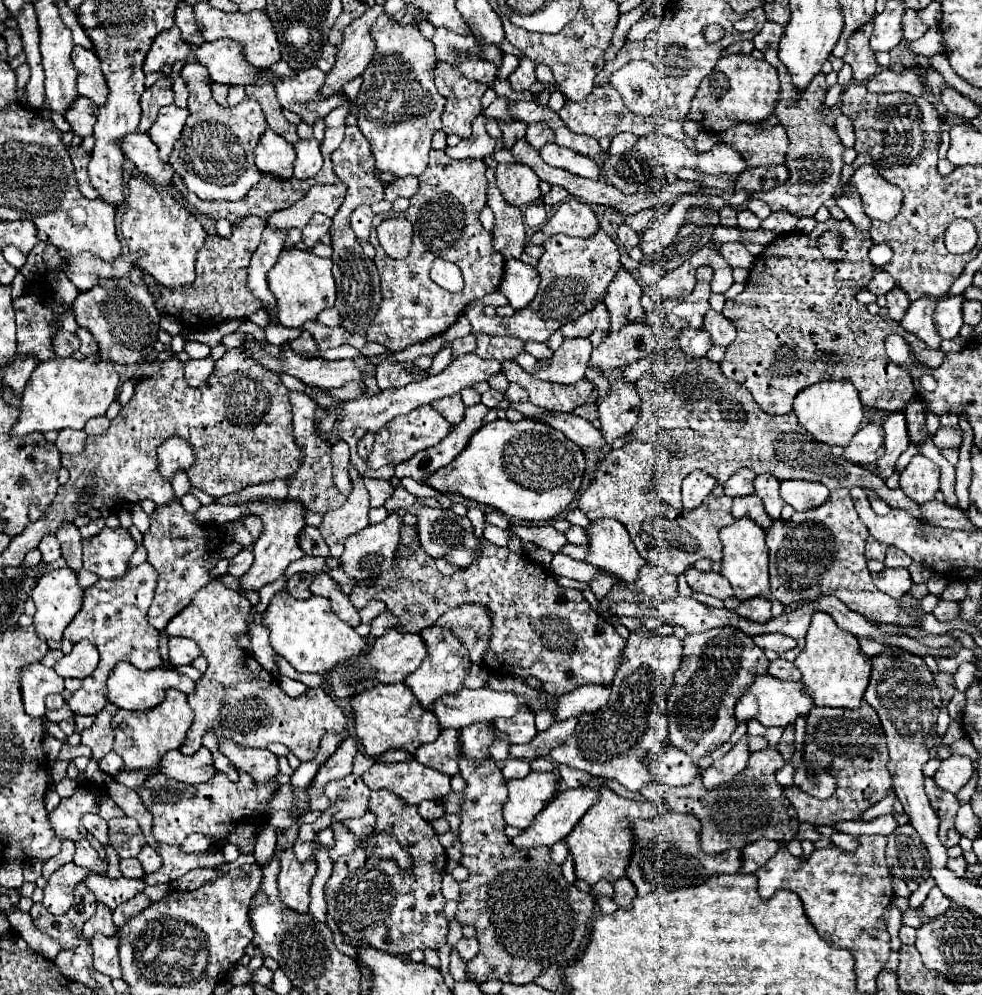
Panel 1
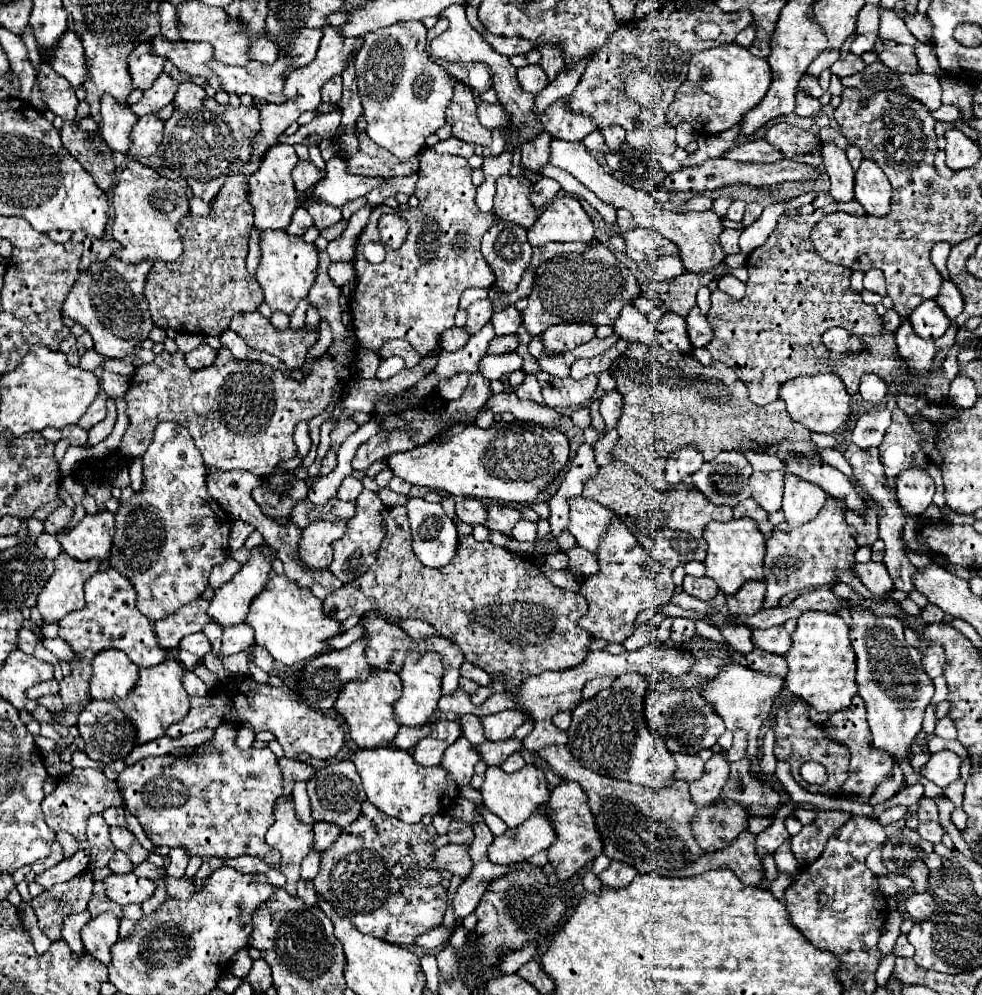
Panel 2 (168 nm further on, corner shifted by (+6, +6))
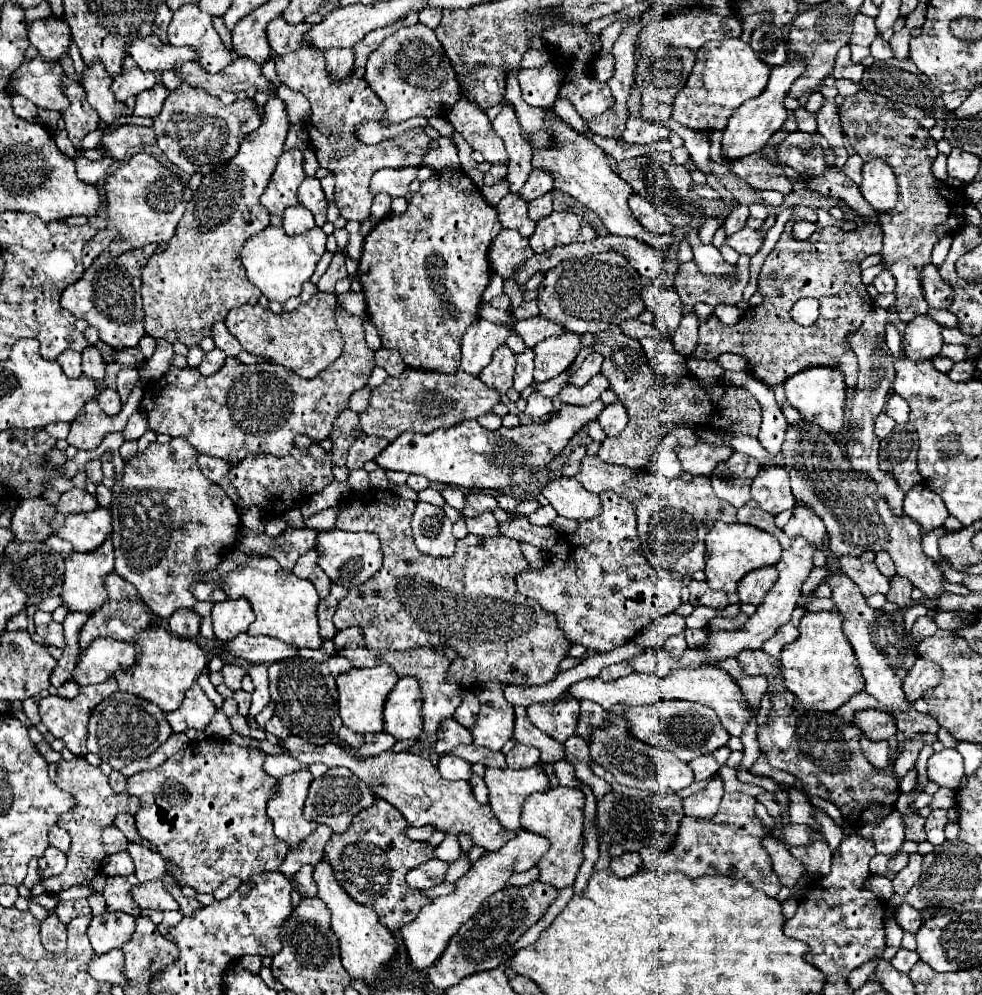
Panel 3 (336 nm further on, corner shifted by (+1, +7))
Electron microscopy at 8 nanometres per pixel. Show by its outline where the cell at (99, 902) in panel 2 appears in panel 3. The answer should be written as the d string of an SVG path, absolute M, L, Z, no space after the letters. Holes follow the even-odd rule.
M131 874L131 876L109 876L105 890L103 890L107 910L123 910L123 912L137 918L141 914L141 908L133 902L133 898L129 898L129 890L135 884L139 884L135 874Z

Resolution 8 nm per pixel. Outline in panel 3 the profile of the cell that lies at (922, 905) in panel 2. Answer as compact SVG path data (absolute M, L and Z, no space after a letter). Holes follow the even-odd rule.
M903 904L903 906L897 908L895 914L897 914L897 922L899 922L899 926L903 930L913 932L913 934L919 930L919 926L921 926L921 912L917 908L913 908L909 904Z

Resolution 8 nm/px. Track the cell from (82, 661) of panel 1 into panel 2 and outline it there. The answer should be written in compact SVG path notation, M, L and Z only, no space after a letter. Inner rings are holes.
M44 637L42 643L44 643L44 647L46 647L48 651L52 651L58 659L72 661L72 649L70 649L70 645L68 645L64 639L60 639L60 637L54 637L54 639Z

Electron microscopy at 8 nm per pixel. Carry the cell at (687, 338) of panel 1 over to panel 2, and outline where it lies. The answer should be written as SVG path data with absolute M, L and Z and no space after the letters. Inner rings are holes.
M666 311L664 317L656 323L656 335L658 335L658 343L666 351L678 351L678 353L692 351L684 317L672 315L672 311Z

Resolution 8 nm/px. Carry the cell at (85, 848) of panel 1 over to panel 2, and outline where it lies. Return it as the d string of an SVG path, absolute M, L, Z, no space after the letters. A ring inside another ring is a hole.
M58 831L56 833L56 841L60 843L62 851L64 851L64 857L70 857L76 853L76 847L78 847L78 841L74 839L74 835L70 835L68 831Z

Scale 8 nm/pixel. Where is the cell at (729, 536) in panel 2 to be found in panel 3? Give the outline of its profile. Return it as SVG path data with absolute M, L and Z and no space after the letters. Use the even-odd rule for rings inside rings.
M721 520L713 524L711 532L705 538L705 546L707 546L707 566L705 566L707 582L709 586L725 594L735 594L737 584L745 574L765 568L765 566L775 566L783 552L779 540L773 534L765 530L757 530L749 524L741 524L741 522L727 524Z

